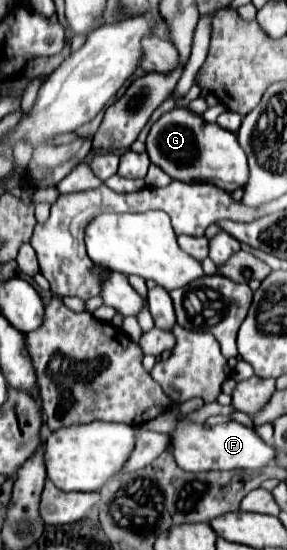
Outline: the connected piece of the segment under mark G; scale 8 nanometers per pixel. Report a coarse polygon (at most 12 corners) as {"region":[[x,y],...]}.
{"region":[[188,109],[148,133],[150,161],[176,181],[246,187],[236,133]]}

